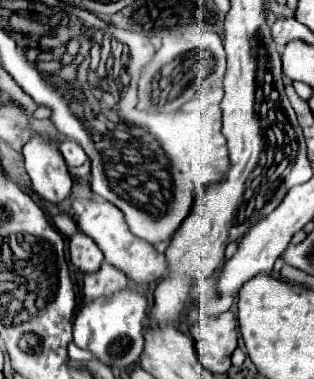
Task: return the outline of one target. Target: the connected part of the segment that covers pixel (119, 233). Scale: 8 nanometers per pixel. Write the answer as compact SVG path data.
M94 197L94 199L72 201L72 209L74 209L74 219L76 219L78 227L82 227L80 231L96 241L96 245L104 253L106 263L124 271L124 275L128 275L128 279L136 285L150 285L150 283L162 279L162 275L166 273L166 257L160 255L144 239L138 239L136 235L130 233L130 229L126 227L124 215L120 213L118 207L104 201L102 197Z

